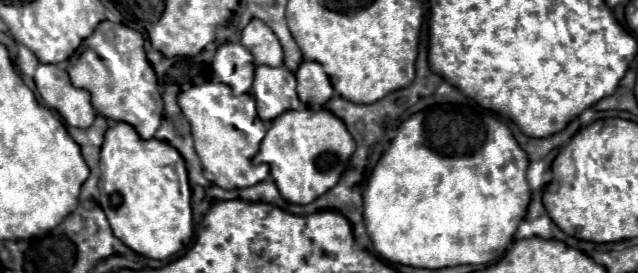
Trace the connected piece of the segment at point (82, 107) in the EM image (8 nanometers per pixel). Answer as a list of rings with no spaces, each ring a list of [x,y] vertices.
[[[40,64],[34,82],[44,104],[60,112],[68,126],[88,128],[94,122],[96,110],[90,104],[90,92],[74,88],[64,66]]]

